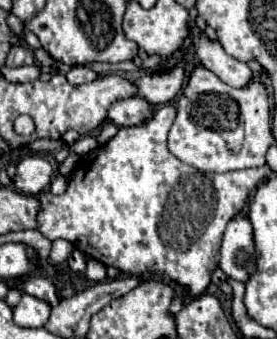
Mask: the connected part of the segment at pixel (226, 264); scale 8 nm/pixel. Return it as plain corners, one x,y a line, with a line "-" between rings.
237,215
227,225
227,231
223,235
219,267
227,277
247,283
257,269
255,265
257,265
257,251
253,243
251,221
243,215

